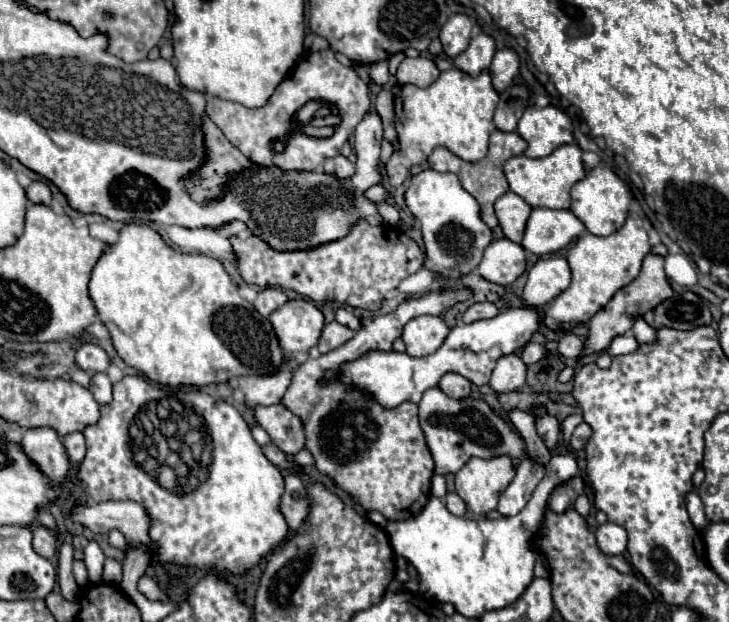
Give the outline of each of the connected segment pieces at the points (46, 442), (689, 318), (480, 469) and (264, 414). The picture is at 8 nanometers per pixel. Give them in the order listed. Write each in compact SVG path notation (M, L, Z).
M28 428L22 438L24 452L46 472L46 476L54 476L54 480L62 480L62 476L70 470L70 460L62 438L54 428Z
M686 290L684 294L674 294L672 298L660 302L654 310L644 314L644 320L652 328L670 326L676 330L690 330L712 322L708 302Z
M510 456L470 458L456 474L456 492L468 504L468 510L488 514L514 476L516 466Z
M284 404L256 406L254 418L270 434L272 444L276 444L282 452L294 456L304 448L306 436L302 420L292 414Z

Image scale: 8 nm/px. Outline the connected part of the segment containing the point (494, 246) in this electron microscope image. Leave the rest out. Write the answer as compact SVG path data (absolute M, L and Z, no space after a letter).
M508 238L492 240L492 244L484 250L478 272L488 282L508 286L526 270L524 254L526 250Z

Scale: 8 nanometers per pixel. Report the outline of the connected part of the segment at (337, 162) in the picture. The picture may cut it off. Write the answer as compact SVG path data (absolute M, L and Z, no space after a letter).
M338 154L338 156L330 158L330 160L326 160L324 170L330 172L330 174L336 174L338 178L350 178L354 174L354 164L346 156Z

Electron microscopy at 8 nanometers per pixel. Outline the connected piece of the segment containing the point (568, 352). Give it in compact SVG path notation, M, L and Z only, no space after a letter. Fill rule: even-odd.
M564 332L560 338L558 338L558 352L564 356L564 358L572 358L572 360L578 360L580 352L582 352L582 340L572 334L572 332Z

